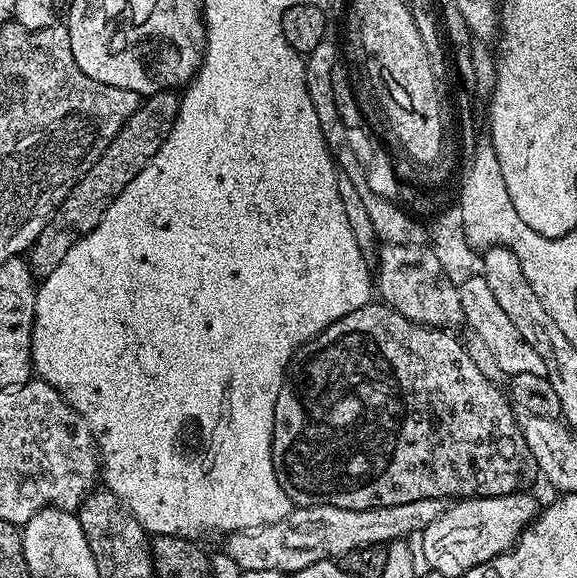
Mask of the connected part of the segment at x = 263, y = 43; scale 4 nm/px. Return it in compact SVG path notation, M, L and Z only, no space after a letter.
M211 28L207 35L207 42L203 50L203 63L195 74L195 79L186 85L179 101L179 113L177 122L173 122L173 130L169 130L169 138L161 142L161 150L149 158L145 170L117 194L113 206L105 210L98 226L89 234L72 246L61 258L61 266L53 270L53 274L42 277L35 294L35 321L31 324L31 366L34 375L53 386L63 396L64 400L86 420L95 435L95 447L99 449L101 457L101 480L109 491L141 522L141 526L148 534L155 536L185 536L190 537L191 532L203 532L206 528L216 528L222 534L240 532L246 528L260 528L266 524L277 522L285 518L293 507L293 502L283 492L281 482L273 470L273 458L271 457L271 443L273 442L273 414L277 406L277 394L281 390L283 376L287 372L287 365L295 357L295 351L302 344L312 340L319 332L323 332L333 322L345 318L345 314L353 314L361 306L372 303L373 300L373 268L369 265L368 257L361 254L361 246L357 246L357 238L353 238L353 229L349 226L349 218L345 218L345 206L341 202L341 194L337 190L337 171L335 159L331 157L331 151L327 149L327 143L323 137L321 126L317 122L317 110L313 110L313 98L309 98L307 89L307 65L304 57L289 46L289 42L283 36L283 32L275 32L275 28Z

